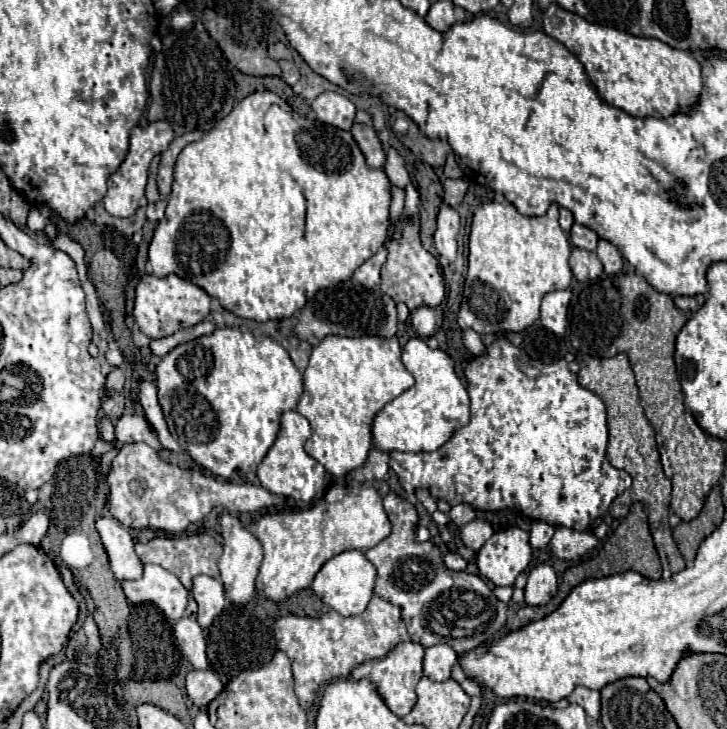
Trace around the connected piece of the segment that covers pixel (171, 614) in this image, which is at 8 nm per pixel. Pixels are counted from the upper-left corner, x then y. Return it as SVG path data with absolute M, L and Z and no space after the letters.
M144 564L142 578L124 580L122 590L132 604L156 606L172 624L184 616L188 604L188 590L176 574L158 564Z

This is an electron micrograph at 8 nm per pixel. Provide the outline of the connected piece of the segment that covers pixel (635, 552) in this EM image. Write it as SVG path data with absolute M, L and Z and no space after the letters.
M636 502L632 504L628 518L614 530L614 534L602 544L602 548L596 552L596 556L582 560L584 564L568 570L562 578L562 592L558 596L564 596L570 588L578 586L580 582L588 580L588 578L602 578L602 576L612 576L612 574L622 574L628 570L634 570L642 576L646 576L648 580L660 580L662 576L662 566L660 566L660 558L658 552L654 548L654 540L648 528L648 518L646 518L646 508Z

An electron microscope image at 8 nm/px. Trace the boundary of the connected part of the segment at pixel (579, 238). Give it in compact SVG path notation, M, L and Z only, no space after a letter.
M574 224L570 230L570 240L576 248L584 248L584 250L596 250L598 244L598 234L582 224Z

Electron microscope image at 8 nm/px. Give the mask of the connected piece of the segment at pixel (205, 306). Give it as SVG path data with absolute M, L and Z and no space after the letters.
M144 274L138 288L136 288L136 302L134 302L134 320L138 322L140 330L152 338L166 338L180 328L192 328L202 322L212 312L212 298L198 288L196 284L182 280L174 274L166 278L156 278L154 274Z

